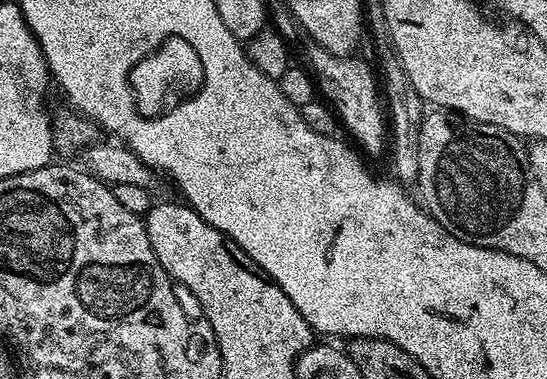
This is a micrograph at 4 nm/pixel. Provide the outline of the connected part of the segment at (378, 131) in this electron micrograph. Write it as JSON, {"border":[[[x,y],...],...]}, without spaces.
{"border":[[[316,50],[310,71],[318,85],[319,95],[334,109],[343,131],[345,128],[360,143],[361,153],[369,152],[374,156],[378,152],[378,146],[390,136],[386,127],[386,108],[378,91],[378,76],[374,68],[372,73],[372,68],[366,61],[352,59],[351,55],[334,56],[330,52]]]}

